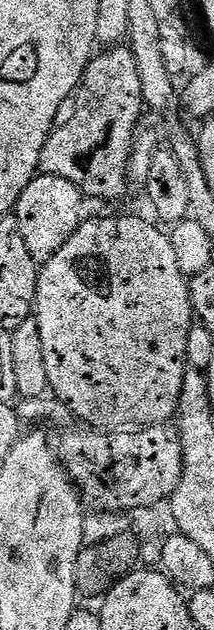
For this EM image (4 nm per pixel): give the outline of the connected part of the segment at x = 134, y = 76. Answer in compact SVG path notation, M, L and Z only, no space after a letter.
M110 46L99 51L82 75L76 95L76 118L68 126L55 128L46 140L38 163L41 175L72 182L86 198L118 200L128 185L130 153L136 143L134 127L144 113L140 70L129 47Z

